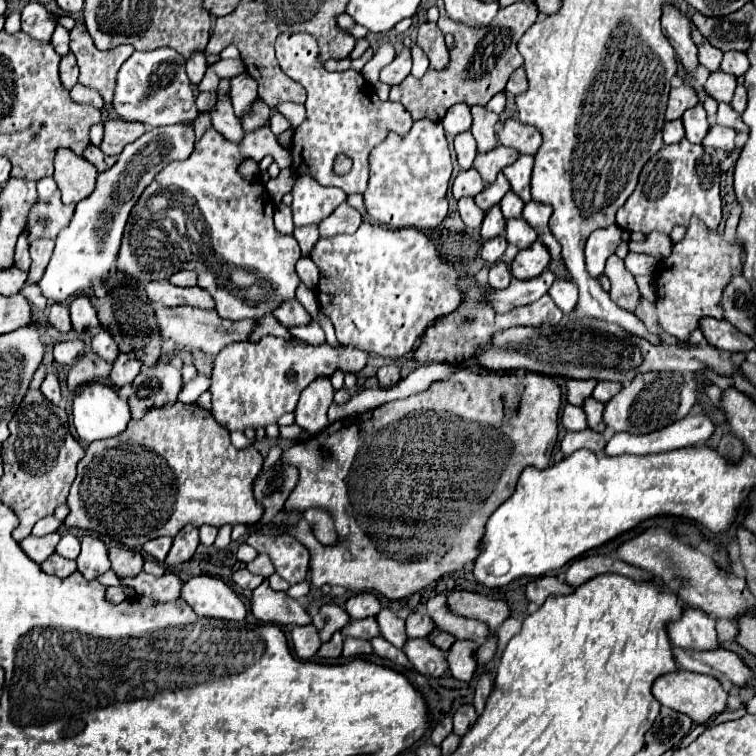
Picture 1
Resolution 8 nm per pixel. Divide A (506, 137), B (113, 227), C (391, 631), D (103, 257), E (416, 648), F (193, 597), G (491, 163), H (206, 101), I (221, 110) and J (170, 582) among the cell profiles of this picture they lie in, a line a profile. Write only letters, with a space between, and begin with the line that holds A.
A
B D
C
E
F
G
H
I
J

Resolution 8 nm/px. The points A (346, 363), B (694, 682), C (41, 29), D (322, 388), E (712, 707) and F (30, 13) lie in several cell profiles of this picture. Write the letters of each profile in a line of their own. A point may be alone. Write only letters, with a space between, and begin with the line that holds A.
A
B E
C F
D

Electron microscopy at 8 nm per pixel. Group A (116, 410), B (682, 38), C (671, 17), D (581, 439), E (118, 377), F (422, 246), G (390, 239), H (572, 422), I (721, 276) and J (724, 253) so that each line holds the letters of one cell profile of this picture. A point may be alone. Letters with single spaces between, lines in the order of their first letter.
A
B C
D
E
F G
H
I J

